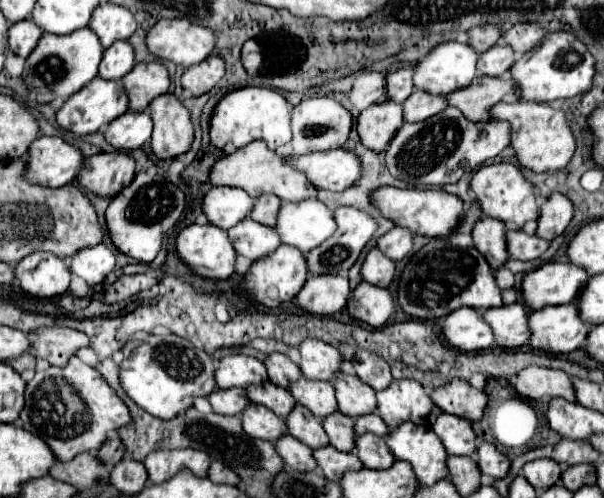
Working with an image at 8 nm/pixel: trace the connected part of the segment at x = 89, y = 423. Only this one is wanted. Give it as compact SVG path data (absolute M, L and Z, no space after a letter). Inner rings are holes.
M79 357L69 359L65 367L49 367L37 371L25 387L25 407L21 411L21 427L43 439L57 461L71 461L77 453L95 453L109 431L131 421L125 403L111 391L105 379ZM73 393L73 395L65 395Z

